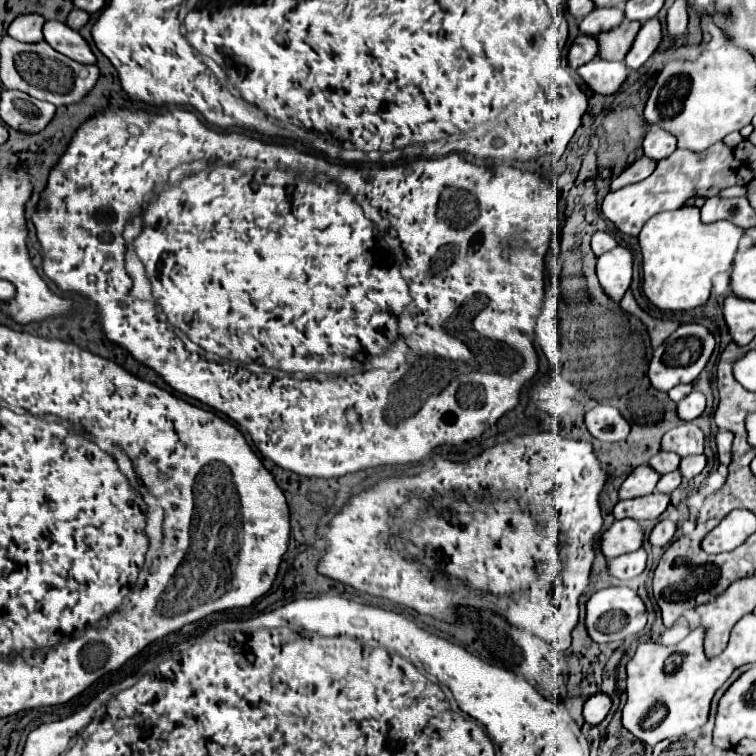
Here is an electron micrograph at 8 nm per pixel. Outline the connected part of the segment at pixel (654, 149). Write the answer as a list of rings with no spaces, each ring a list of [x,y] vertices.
[[[650,130],[644,136],[644,156],[652,156],[652,160],[668,158],[676,150],[676,138],[664,130]]]

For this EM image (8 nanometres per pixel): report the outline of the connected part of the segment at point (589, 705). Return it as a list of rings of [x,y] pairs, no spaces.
[[[596,692],[594,696],[590,696],[586,702],[584,702],[584,710],[582,710],[582,716],[588,724],[600,724],[606,714],[610,712],[612,708],[612,700],[602,694],[602,692]]]

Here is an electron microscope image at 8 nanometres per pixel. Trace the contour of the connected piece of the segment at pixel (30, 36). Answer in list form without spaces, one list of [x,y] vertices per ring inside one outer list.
[[[24,14],[10,24],[8,34],[20,42],[44,42],[42,34],[44,22],[46,20],[40,14]]]

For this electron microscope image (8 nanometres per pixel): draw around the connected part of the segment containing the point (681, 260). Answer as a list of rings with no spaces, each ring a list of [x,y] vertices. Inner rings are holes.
[[[678,208],[672,212],[662,212],[652,216],[642,232],[638,234],[638,244],[642,250],[642,292],[648,298],[652,306],[658,310],[670,310],[670,312],[682,312],[692,310],[702,304],[706,304],[712,288],[712,278],[720,272],[728,272],[732,268],[732,260],[738,248],[738,242],[742,238],[744,230],[730,224],[730,222],[714,222],[714,224],[702,224],[700,222],[700,210],[698,208]]]

